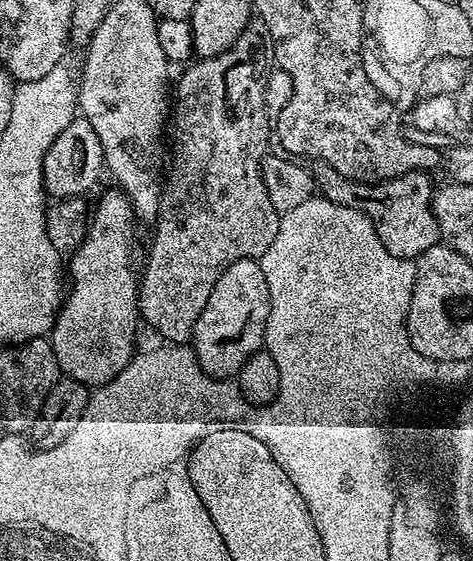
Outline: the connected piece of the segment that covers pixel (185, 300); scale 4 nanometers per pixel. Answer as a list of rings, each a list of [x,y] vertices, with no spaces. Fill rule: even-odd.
[[[253,29],[244,30],[235,40],[235,44],[231,44],[231,48],[227,48],[210,58],[203,58],[186,65],[182,69],[186,70],[182,72],[181,79],[177,82],[177,90],[175,86],[175,97],[171,102],[173,163],[170,166],[168,163],[167,166],[167,177],[163,182],[161,203],[157,209],[155,223],[157,231],[153,234],[153,247],[149,250],[149,259],[145,262],[145,275],[140,275],[139,278],[139,293],[137,295],[137,309],[144,325],[146,322],[161,337],[161,340],[169,344],[185,344],[192,339],[197,318],[203,312],[203,308],[211,296],[211,288],[215,288],[218,276],[228,266],[235,264],[235,260],[260,259],[261,255],[267,252],[267,248],[271,248],[271,240],[275,240],[275,232],[279,232],[281,214],[275,208],[275,204],[271,204],[271,196],[267,194],[267,188],[261,179],[261,161],[267,156],[268,150],[265,149],[268,148],[269,142],[271,146],[271,119],[265,113],[265,81],[271,69],[271,46],[266,35],[260,29],[257,29],[258,31]]]

